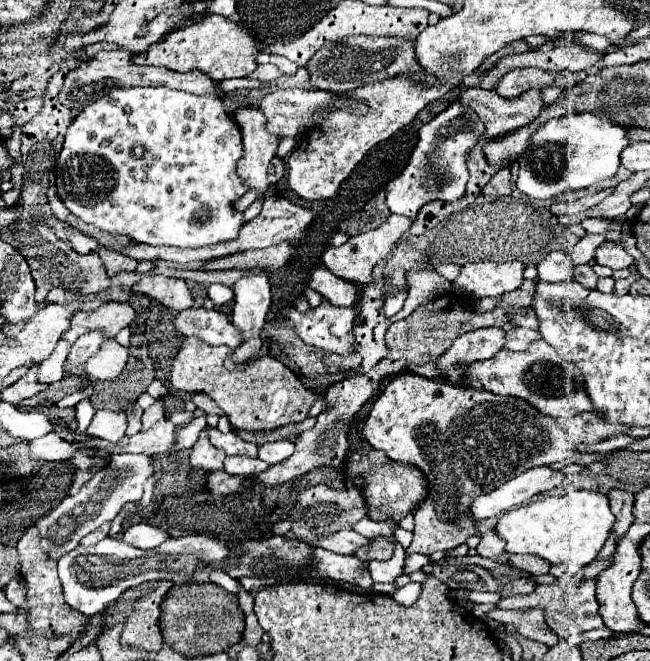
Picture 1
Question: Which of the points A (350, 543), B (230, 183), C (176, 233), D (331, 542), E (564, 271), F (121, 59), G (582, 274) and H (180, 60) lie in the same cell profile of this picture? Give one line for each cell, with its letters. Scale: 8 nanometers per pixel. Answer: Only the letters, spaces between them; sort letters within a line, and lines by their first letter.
A D
B C
E
F
G
H

